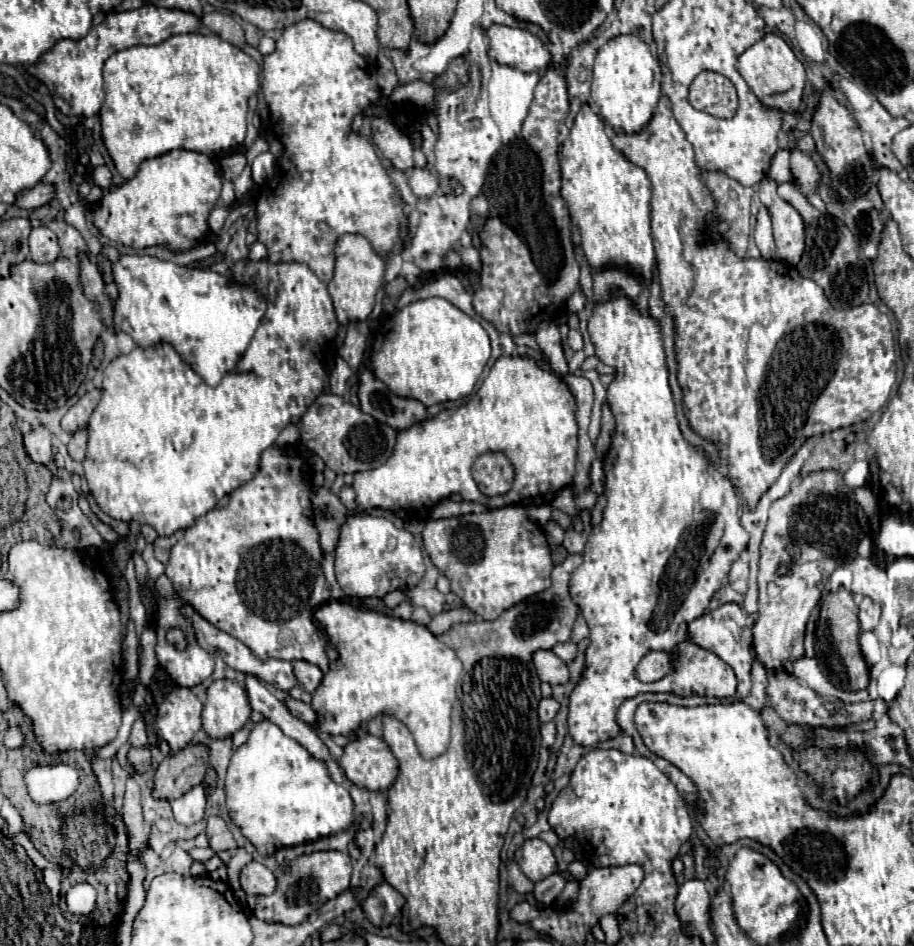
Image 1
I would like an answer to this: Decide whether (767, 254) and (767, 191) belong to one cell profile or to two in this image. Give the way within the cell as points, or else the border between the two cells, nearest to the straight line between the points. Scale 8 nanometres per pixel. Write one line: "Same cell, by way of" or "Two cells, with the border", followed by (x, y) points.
Two cells, with the border (763, 205), (766, 208), (768, 208), (768, 210), (770, 211), (770, 216), (772, 217), (773, 237), (776, 245), (775, 259)

